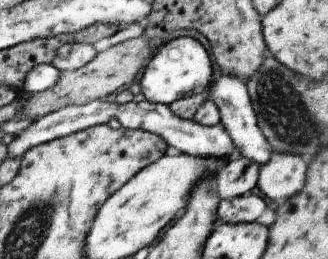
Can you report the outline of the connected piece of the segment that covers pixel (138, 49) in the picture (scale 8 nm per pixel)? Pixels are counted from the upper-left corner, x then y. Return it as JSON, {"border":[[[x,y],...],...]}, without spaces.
{"border":[[[142,35],[137,39],[130,39],[117,45],[111,46],[106,50],[100,51],[87,65],[73,71],[61,71],[57,83],[48,90],[33,93],[28,97],[25,93],[22,98],[19,110],[21,119],[30,118],[35,120],[36,116],[44,116],[48,113],[60,110],[68,105],[85,105],[86,103],[100,100],[116,92],[118,88],[128,86],[130,81],[139,80],[140,74],[145,64],[151,56],[158,50],[152,49],[149,40]]]}

